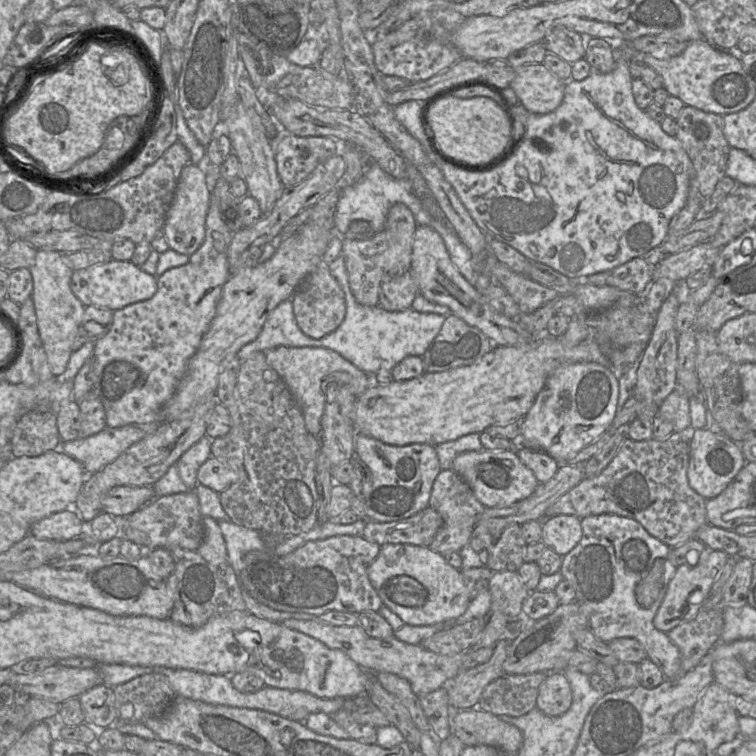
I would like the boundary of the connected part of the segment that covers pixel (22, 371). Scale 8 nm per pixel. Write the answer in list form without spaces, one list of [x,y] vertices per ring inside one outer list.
[[[31,297],[20,305],[18,321],[18,351],[7,367],[3,379],[12,384],[37,386],[56,379],[50,370],[48,359],[39,335],[35,306]]]

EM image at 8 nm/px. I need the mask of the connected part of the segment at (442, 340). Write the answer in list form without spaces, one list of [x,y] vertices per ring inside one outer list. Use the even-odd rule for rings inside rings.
[[[446,316],[443,325],[421,356],[425,372],[444,372],[473,364],[494,346],[478,328],[458,316]]]

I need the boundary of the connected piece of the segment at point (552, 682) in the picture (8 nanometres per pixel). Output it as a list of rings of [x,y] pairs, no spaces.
[[[550,672],[540,685],[536,706],[548,716],[564,714],[572,704],[572,690],[562,672]]]

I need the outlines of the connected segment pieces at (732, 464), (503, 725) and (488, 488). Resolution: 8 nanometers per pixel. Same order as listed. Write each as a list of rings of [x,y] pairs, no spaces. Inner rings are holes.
[[[707,427],[693,429],[687,477],[690,487],[706,500],[718,496],[746,463],[739,444],[726,435]]]
[[[480,709],[459,710],[451,719],[451,733],[465,746],[483,744],[511,753],[517,753],[523,743],[519,728]]]
[[[512,449],[463,452],[454,459],[452,470],[470,486],[480,503],[491,508],[509,507],[526,499],[539,484],[533,472],[523,464],[516,451]]]

